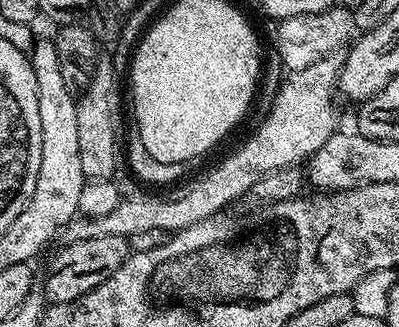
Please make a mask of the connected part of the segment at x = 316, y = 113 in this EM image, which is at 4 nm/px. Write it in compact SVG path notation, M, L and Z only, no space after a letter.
M330 56L311 64L311 68L292 71L289 79L278 88L269 106L269 115L258 124L257 131L218 166L191 179L186 186L178 185L178 190L170 198L147 196L142 201L121 201L113 212L105 216L78 216L64 227L64 241L91 240L95 236L128 236L147 232L147 228L176 232L232 207L229 205L236 198L244 199L250 188L272 170L304 163L312 154L319 152L323 144L327 144L332 134L338 133L337 106L333 97L336 99L339 94L337 77L341 74L341 64L340 57Z

